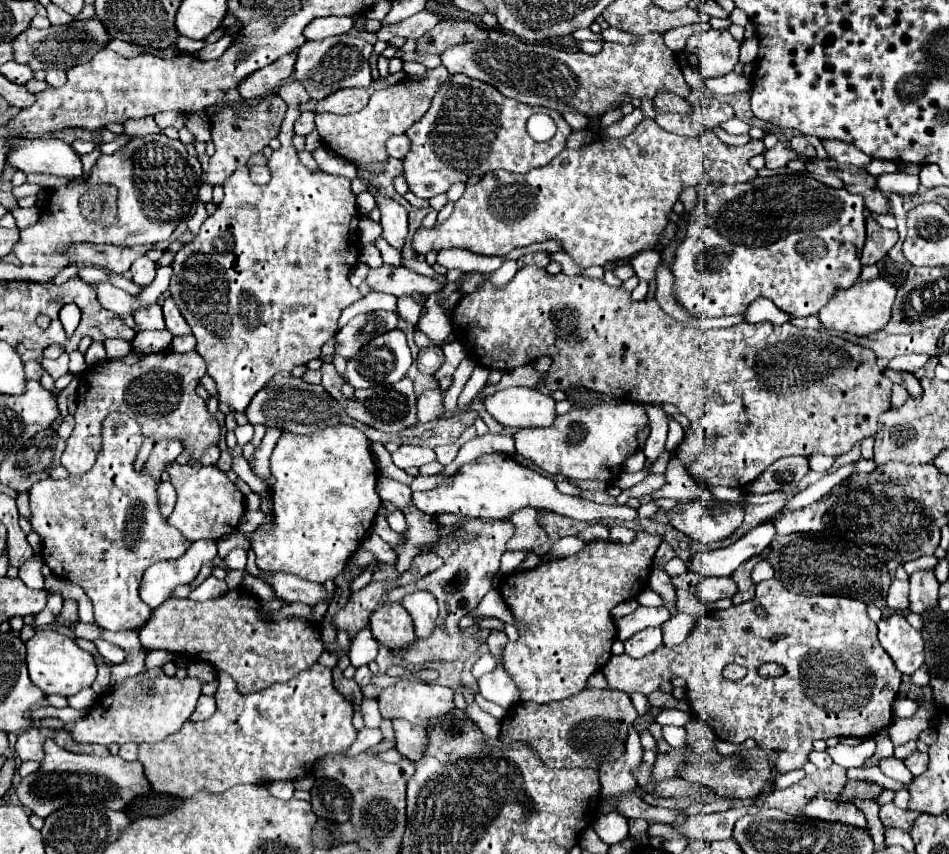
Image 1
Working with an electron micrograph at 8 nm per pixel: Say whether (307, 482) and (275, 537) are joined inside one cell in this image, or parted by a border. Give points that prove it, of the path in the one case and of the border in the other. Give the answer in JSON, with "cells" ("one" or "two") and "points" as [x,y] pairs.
{"cells":"one","points":[[291,508]]}

